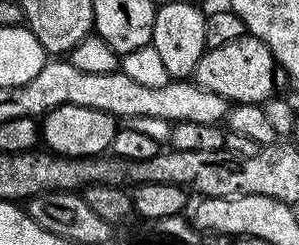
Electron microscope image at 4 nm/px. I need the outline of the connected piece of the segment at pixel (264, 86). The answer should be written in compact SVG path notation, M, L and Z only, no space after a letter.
M247 33L241 35L236 41L228 41L228 45L224 45L220 49L206 50L196 65L192 79L193 82L198 83L204 89L208 89L212 93L220 93L220 97L224 97L231 104L265 104L267 100L275 98L276 95L276 91L274 91L274 71L276 75L276 64L268 45L264 45L264 41L260 41L256 36Z

